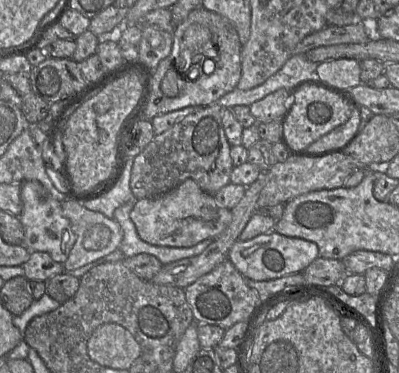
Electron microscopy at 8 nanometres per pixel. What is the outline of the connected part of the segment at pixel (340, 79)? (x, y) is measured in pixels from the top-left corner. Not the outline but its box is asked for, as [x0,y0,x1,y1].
[318,58,361,89]

